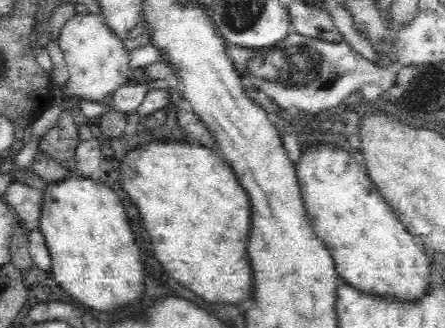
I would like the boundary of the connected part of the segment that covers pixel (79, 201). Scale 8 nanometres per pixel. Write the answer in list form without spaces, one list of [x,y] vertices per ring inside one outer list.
[[[81,176],[57,180],[46,184],[42,191],[39,229],[43,234],[51,256],[50,272],[53,279],[66,293],[73,295],[87,307],[107,311],[121,307],[123,303],[135,303],[143,283],[139,253],[135,245],[131,225],[120,197],[96,177]]]

